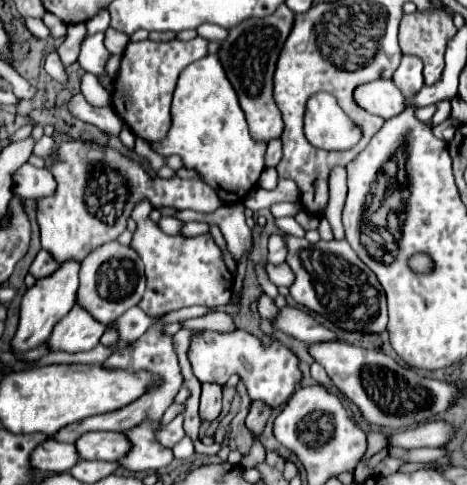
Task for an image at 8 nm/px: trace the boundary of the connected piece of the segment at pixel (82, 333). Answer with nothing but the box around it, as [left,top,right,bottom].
[49,307,105,353]

